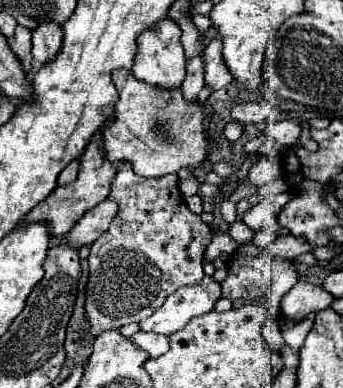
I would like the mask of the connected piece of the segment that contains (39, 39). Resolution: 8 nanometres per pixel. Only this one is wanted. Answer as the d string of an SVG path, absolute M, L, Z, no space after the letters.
M42 24L32 32L32 56L36 62L46 64L54 60L62 46L62 28L56 28L56 24Z

